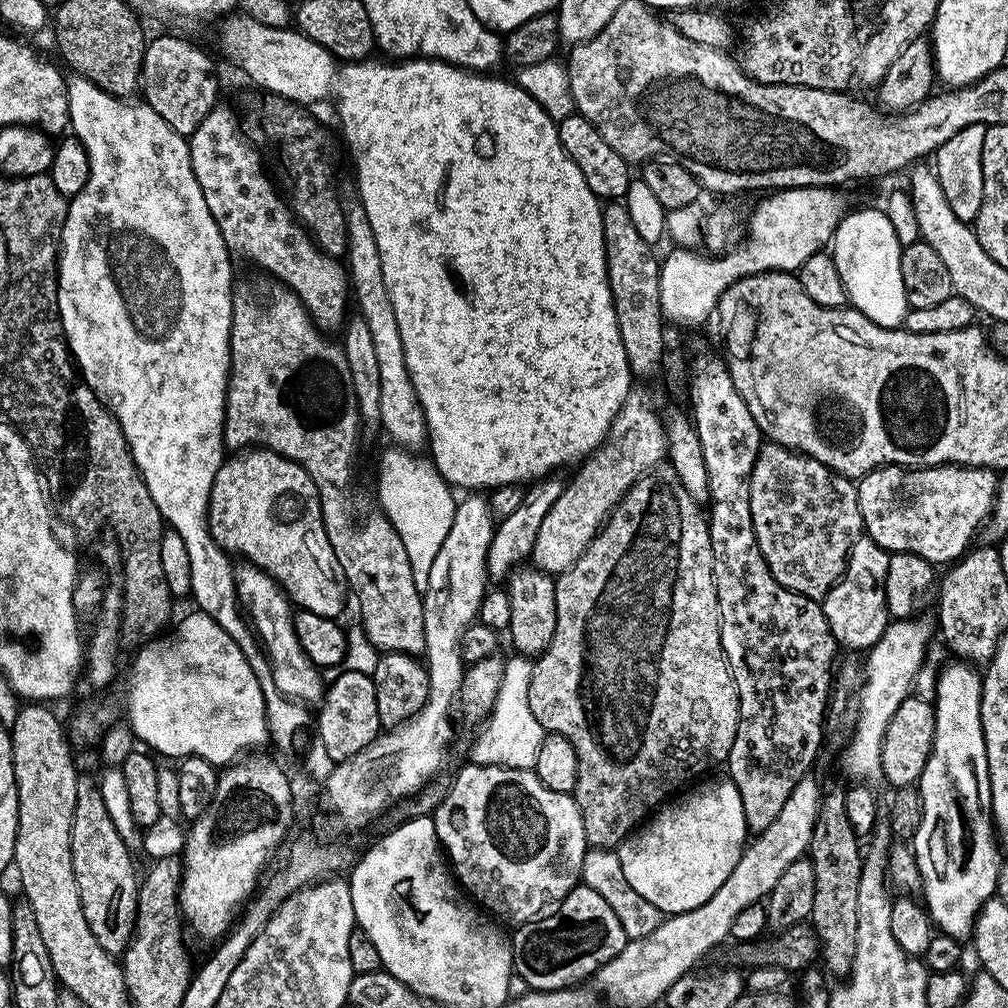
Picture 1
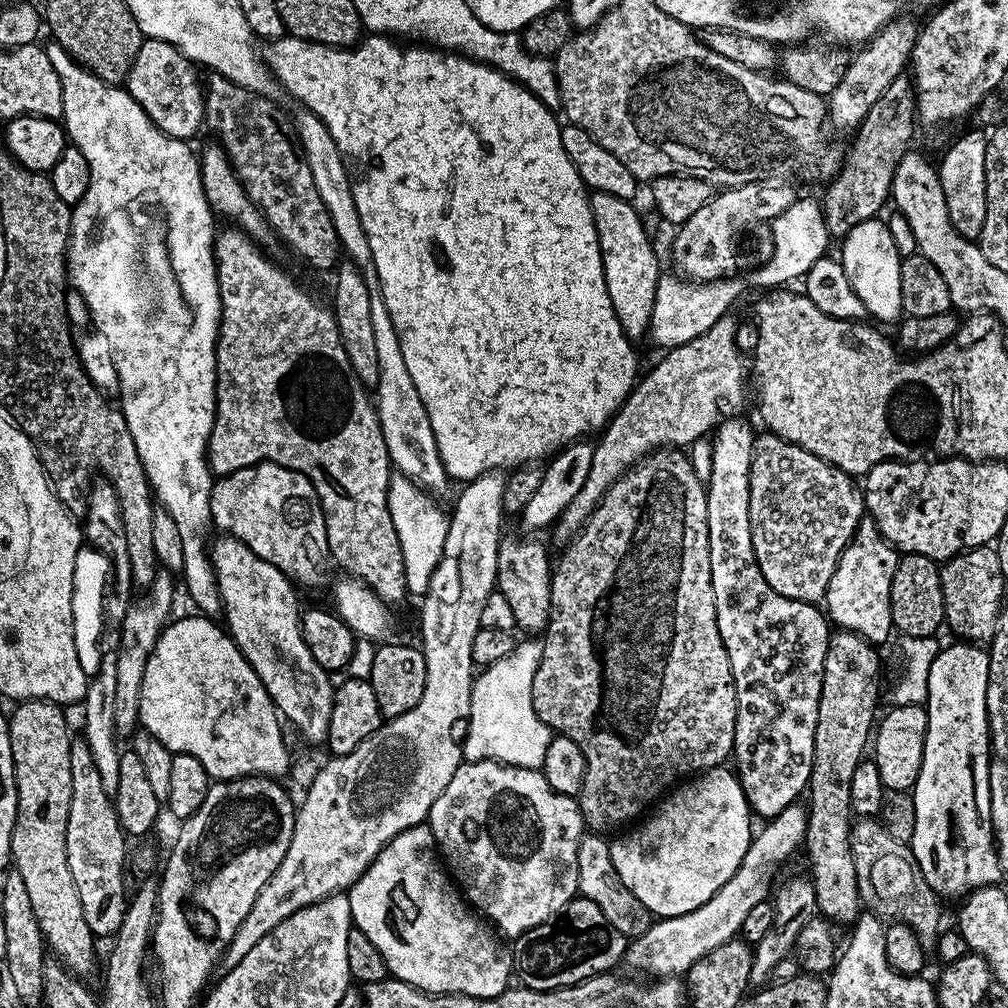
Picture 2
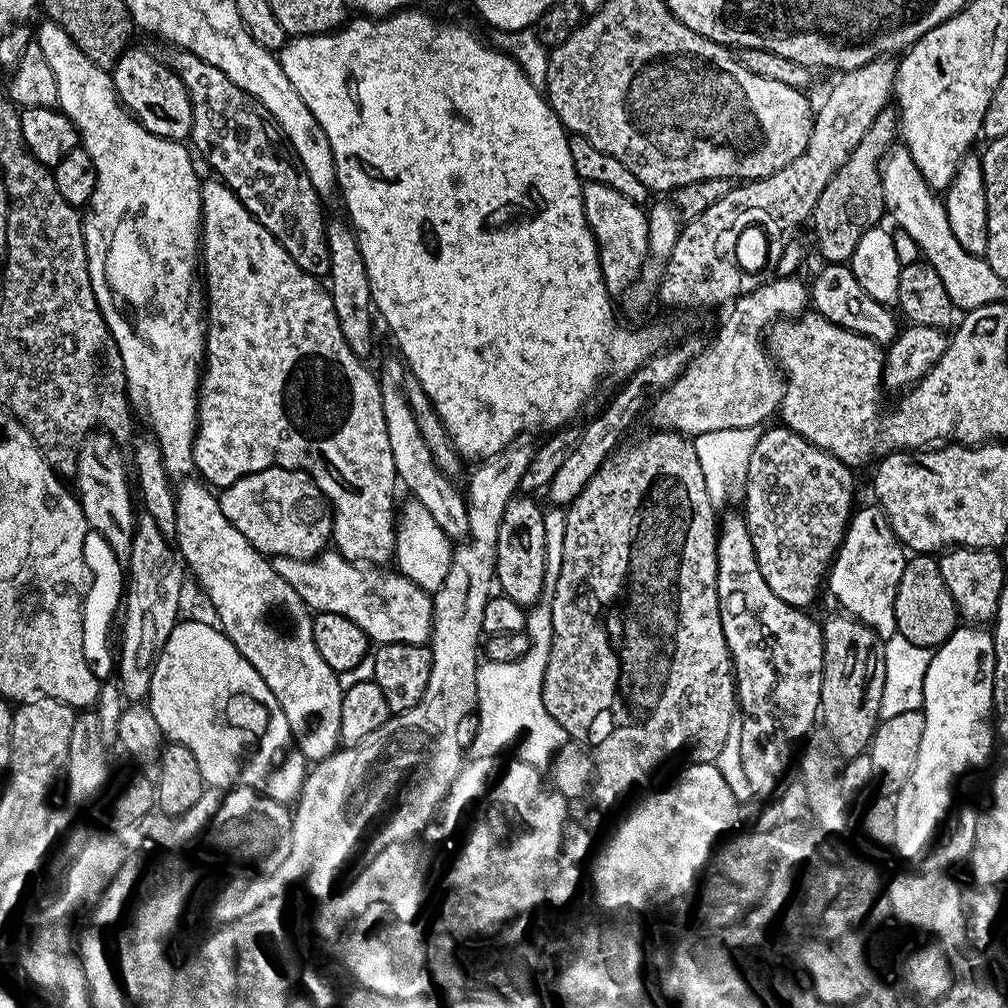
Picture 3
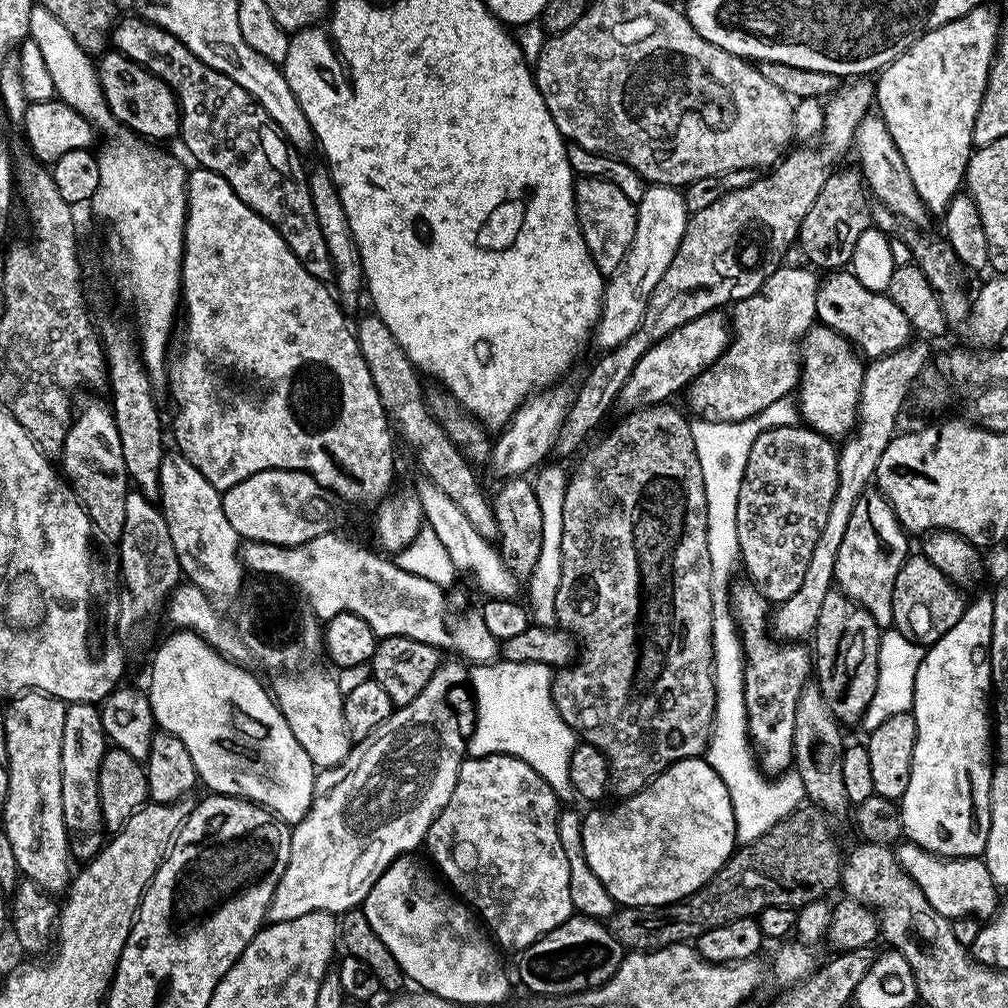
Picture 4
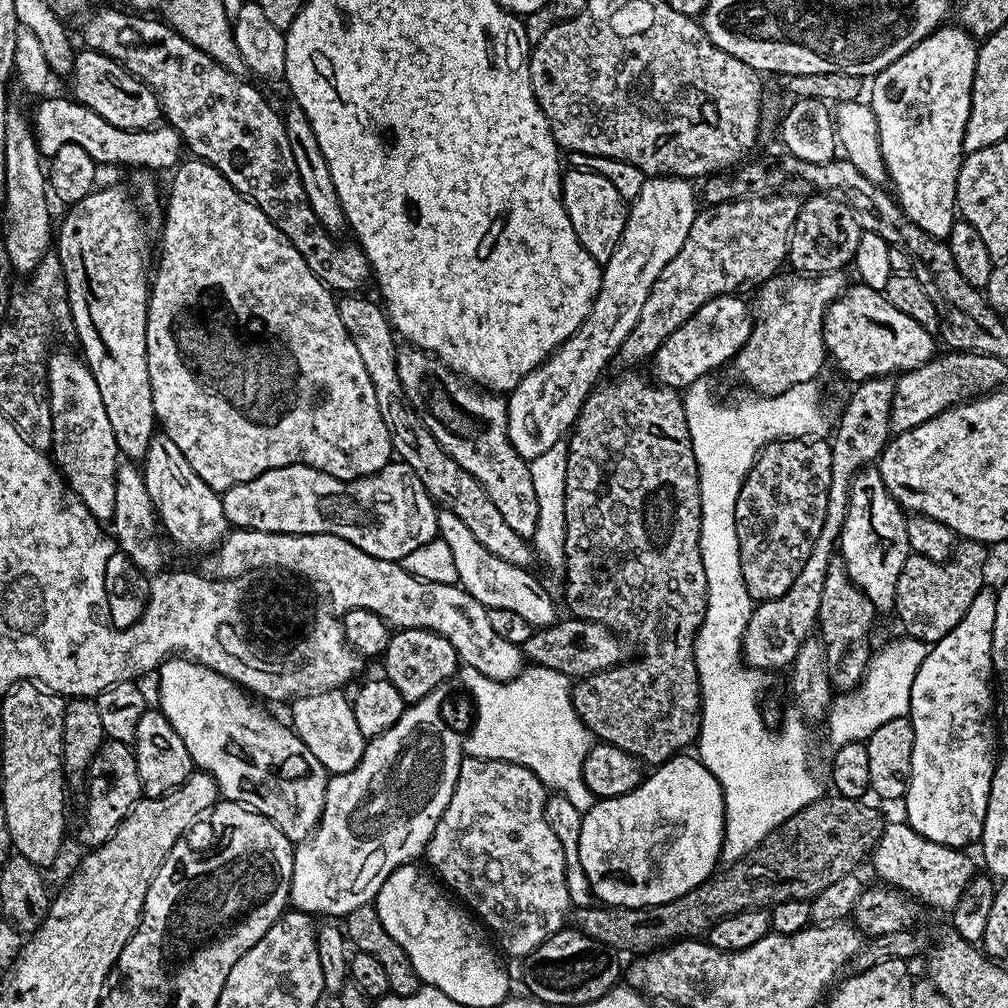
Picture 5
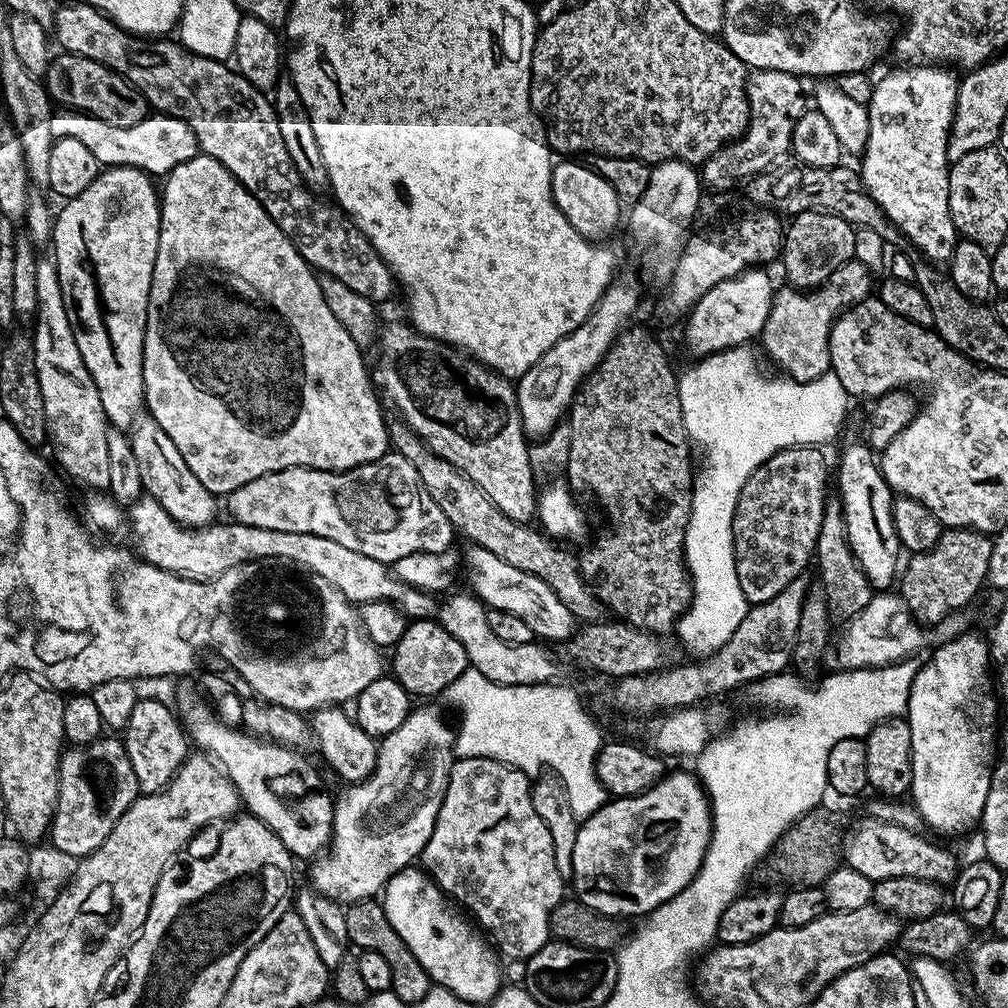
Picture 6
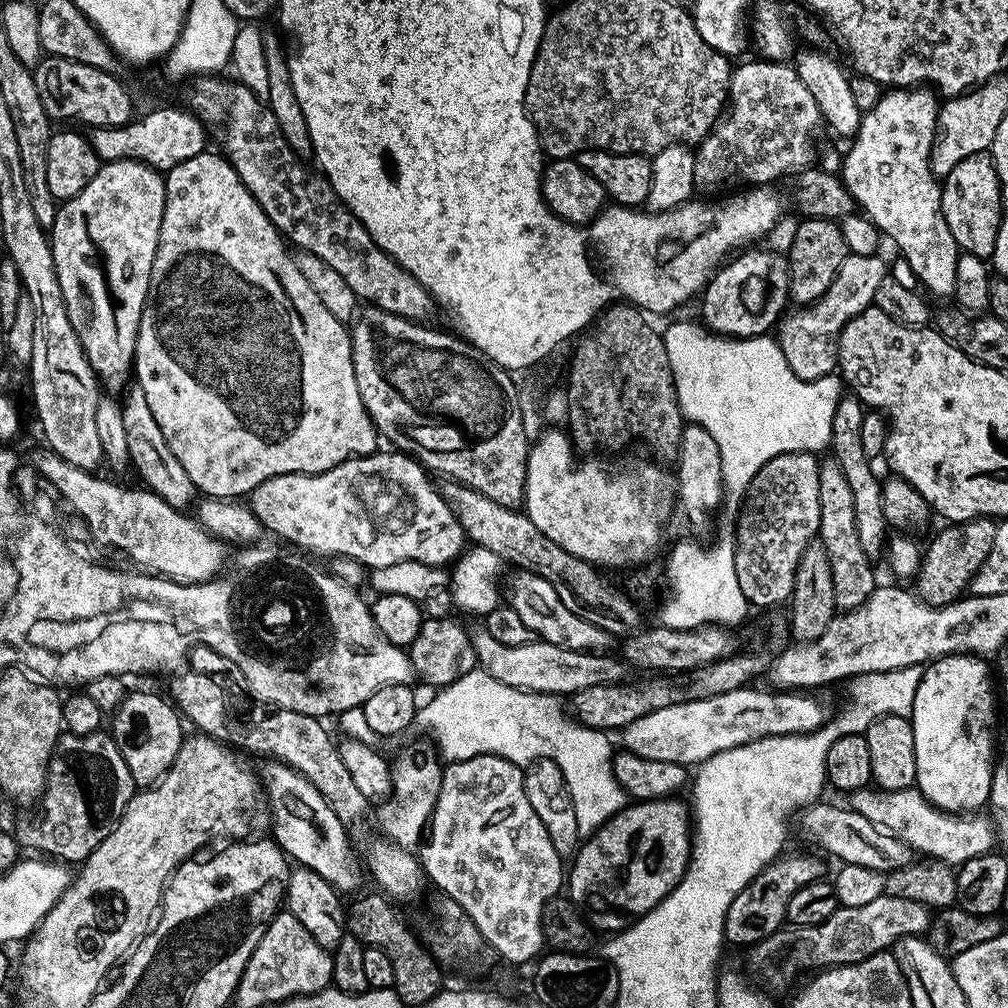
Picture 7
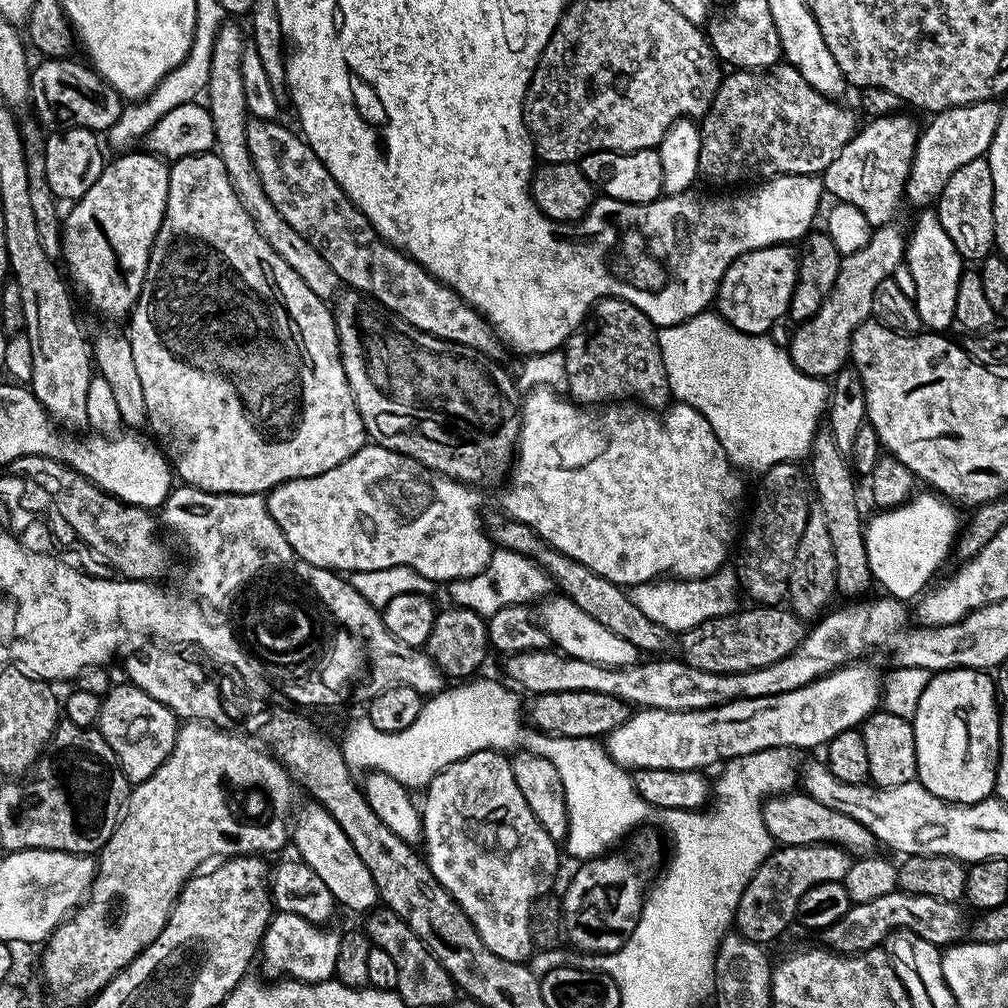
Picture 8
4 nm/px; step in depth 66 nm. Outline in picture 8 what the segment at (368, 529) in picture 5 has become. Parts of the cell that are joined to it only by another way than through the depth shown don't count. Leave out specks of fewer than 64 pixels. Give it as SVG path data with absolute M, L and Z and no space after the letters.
M375 442L365 443L346 462L334 466L334 470L326 470L317 476L310 478L298 478L297 480L288 480L284 484L273 488L267 493L268 512L278 522L278 530L286 534L286 542L290 542L293 553L306 564L331 568L341 574L351 574L360 571L386 570L387 567L408 567L413 568L418 574L435 582L449 582L451 580L468 579L476 575L488 562L494 545L490 539L489 533L480 529L480 496L475 487L467 484L461 484L459 480L452 480L448 476L443 476L440 472L430 470L422 466L414 458L403 456L401 452L395 452L389 448L383 448L381 444Z

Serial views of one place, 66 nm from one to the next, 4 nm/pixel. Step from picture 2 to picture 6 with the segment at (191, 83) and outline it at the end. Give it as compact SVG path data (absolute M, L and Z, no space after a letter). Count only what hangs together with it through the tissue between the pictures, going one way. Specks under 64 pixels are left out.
M60 54L57 60L55 57L48 65L46 87L53 101L60 103L61 100L64 103L61 105L71 105L75 111L102 118L110 126L134 126L134 122L142 122L150 112L144 95L124 75L90 58L67 54Z

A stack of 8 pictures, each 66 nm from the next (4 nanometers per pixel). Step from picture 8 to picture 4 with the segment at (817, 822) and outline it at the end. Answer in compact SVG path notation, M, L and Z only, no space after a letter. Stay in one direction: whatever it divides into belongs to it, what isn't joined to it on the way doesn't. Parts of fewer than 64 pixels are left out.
M911 842L901 843L894 855L900 863L901 873L916 883L918 890L926 894L926 902L930 902L930 906L934 906L934 910L938 910L938 914L942 914L947 920L957 920L959 916L991 918L996 912L998 885L994 878L990 878L990 870L984 865L983 859L935 856Z

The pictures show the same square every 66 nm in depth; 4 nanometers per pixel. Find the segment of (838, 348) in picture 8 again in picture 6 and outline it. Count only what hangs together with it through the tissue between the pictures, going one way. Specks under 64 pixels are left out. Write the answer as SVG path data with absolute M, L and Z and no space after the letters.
M855 258L847 260L842 266L838 266L838 270L834 270L834 274L830 274L830 278L826 283L818 288L811 290L801 290L791 286L784 286L784 289L777 291L772 297L772 305L770 306L770 314L766 318L766 326L764 331L760 333L759 343L764 343L763 355L769 356L772 360L780 363L779 371L783 375L791 376L794 380L813 380L822 375L823 372L831 369L830 362L830 330L832 323L840 316L840 313L846 308L852 307L853 304L869 299L871 290L874 288L874 280L872 284L873 273L866 267L862 266L862 262L858 262Z

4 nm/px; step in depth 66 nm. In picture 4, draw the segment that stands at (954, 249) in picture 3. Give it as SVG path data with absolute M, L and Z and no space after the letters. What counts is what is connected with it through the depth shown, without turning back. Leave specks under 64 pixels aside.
M879 114L865 116L858 126L854 141L854 152L860 155L859 171L862 173L866 188L873 197L876 196L883 207L888 208L901 221L917 226L927 225L930 213L922 202L918 190L914 190L914 182L910 179L910 170L906 170L906 162L902 162L902 154L898 154L898 146L894 146L894 138L890 138L888 127Z

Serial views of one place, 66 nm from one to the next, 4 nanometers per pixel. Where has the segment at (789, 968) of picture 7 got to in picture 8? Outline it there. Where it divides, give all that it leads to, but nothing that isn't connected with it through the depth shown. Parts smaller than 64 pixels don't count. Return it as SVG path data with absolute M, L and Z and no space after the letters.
M899 890L882 894L882 898L853 904L848 908L846 914L838 918L838 922L823 929L822 936L825 940L823 943L837 954L868 952L872 948L881 947L895 928L905 928L914 930L914 934L918 934L918 938L926 938L926 942L937 946L948 946L959 937L956 936L959 932L961 935L966 924L966 916L964 920L960 906L959 903L951 900L930 898L926 894L910 894Z

